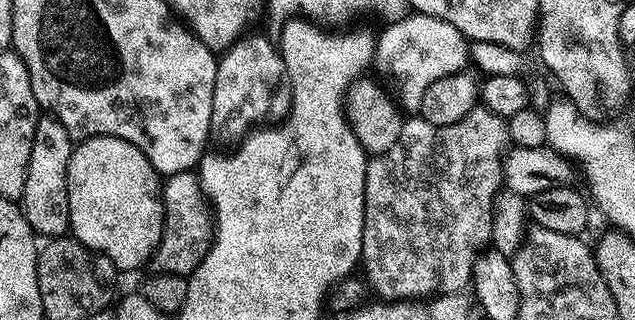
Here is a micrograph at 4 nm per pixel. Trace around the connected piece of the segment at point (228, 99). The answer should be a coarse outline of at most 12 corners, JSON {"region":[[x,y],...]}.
{"region":[[248,33],[219,56],[215,134],[243,136],[292,104],[279,46]]}

